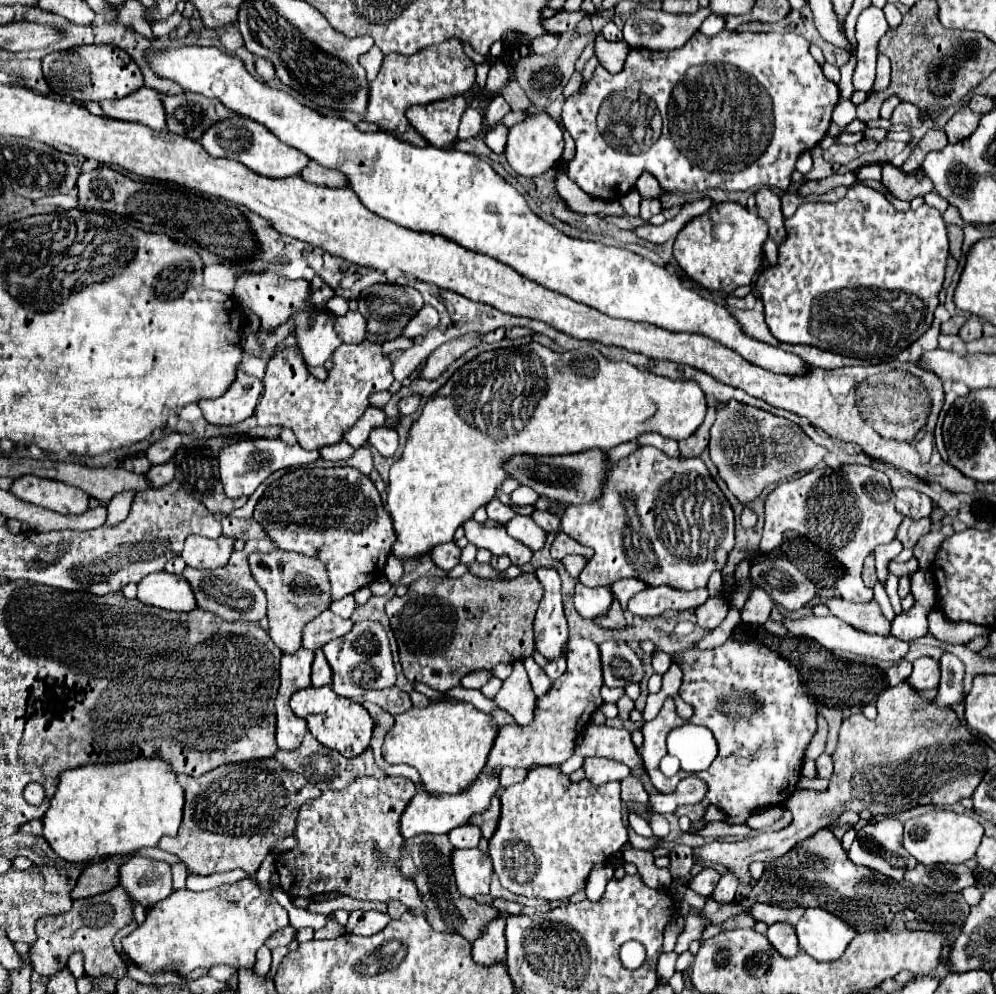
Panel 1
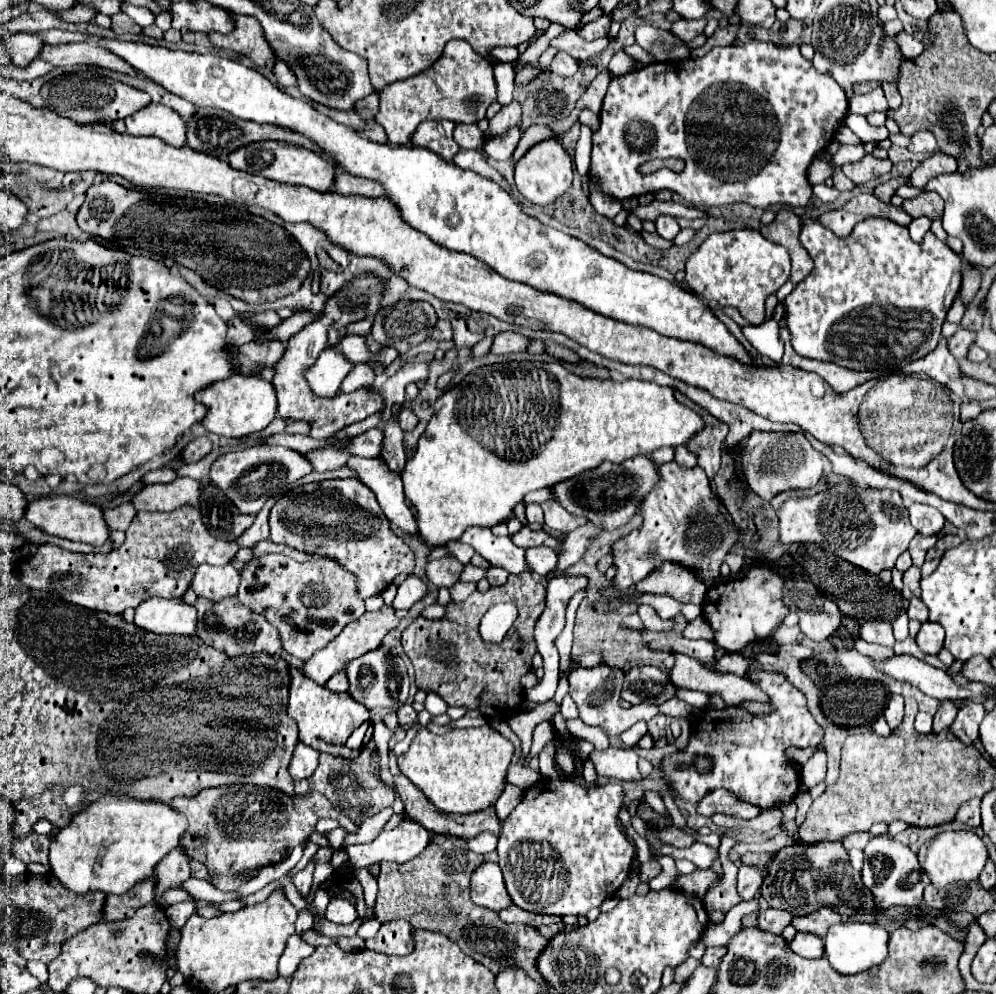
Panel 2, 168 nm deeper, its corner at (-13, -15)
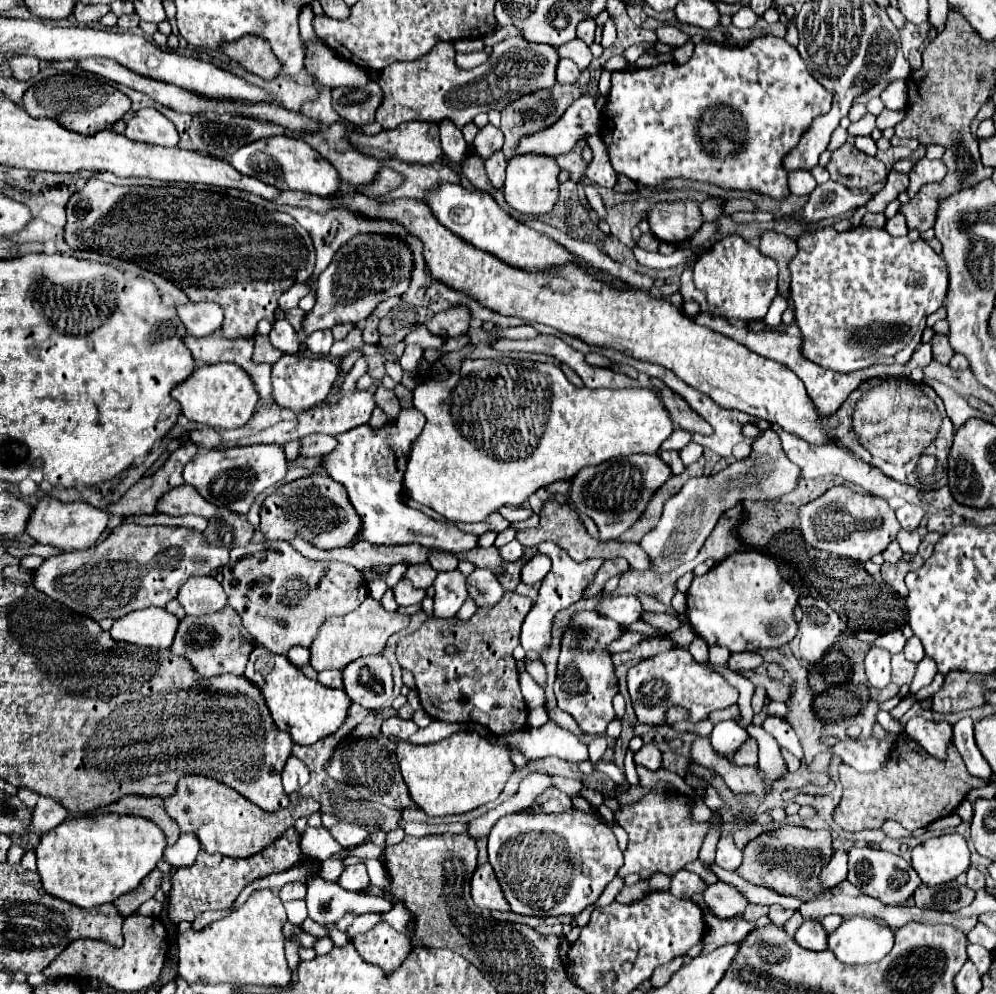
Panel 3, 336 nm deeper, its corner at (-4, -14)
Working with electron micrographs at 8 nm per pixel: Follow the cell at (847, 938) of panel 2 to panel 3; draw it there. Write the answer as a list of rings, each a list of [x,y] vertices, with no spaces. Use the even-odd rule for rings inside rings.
[[[851,917],[827,937],[827,949],[841,963],[877,963],[893,947],[893,931],[869,917]]]

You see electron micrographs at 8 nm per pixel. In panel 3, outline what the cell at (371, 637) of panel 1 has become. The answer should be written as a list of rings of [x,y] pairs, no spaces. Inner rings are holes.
[[[383,655],[359,657],[343,669],[345,693],[367,709],[389,705],[393,691],[391,665]]]

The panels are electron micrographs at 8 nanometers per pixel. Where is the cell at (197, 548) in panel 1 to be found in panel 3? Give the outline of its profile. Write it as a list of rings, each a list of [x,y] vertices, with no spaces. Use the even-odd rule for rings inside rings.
[[[193,575],[179,589],[177,601],[185,607],[187,615],[207,615],[227,605],[227,595],[213,575]]]

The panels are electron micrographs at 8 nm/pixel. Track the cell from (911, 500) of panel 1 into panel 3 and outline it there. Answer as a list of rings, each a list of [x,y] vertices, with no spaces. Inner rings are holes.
[[[911,503],[897,509],[897,519],[905,531],[915,531],[919,527],[923,515],[925,515],[925,511],[919,505],[911,505]]]

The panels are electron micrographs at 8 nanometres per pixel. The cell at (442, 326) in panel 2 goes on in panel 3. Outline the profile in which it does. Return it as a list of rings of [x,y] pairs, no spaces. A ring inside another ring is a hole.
[[[453,307],[443,313],[437,313],[431,317],[431,321],[425,323],[425,327],[439,337],[459,337],[469,327],[469,311],[465,307]]]

